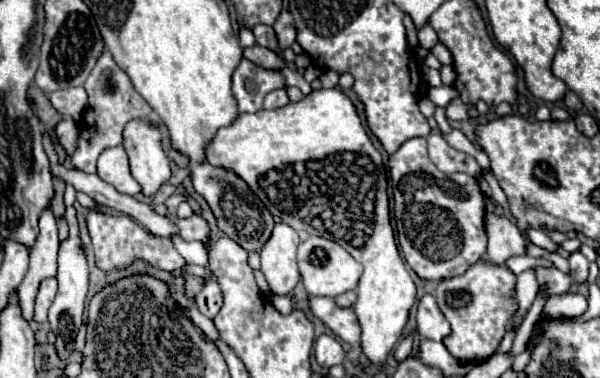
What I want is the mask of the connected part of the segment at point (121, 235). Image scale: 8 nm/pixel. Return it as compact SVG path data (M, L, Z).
M91 210L87 214L87 230L93 242L93 252L95 252L95 264L97 268L111 272L111 270L127 270L133 266L135 260L143 260L159 270L175 272L187 266L183 256L175 250L171 240L161 240L159 236L149 234L143 226L139 226L135 220L131 220L125 214L109 214L101 210Z

